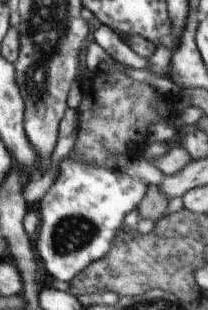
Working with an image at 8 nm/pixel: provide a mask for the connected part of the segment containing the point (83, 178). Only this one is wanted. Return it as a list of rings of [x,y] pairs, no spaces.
[[[71,156],[63,159],[55,183],[37,203],[41,223],[35,245],[41,255],[44,275],[70,282],[90,263],[105,257],[125,215],[138,207],[145,193],[147,186],[141,179],[127,176],[118,169],[97,167]]]

